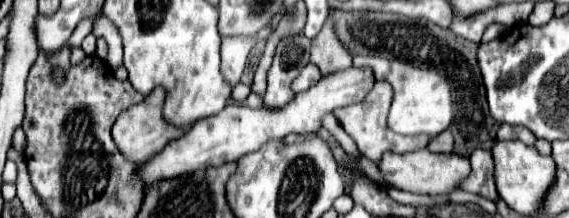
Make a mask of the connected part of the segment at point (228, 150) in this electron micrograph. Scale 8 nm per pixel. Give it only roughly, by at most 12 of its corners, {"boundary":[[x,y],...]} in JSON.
{"boundary":[[369,68],[323,76],[281,108],[225,106],[145,164],[145,186],[319,132],[361,102]]}

